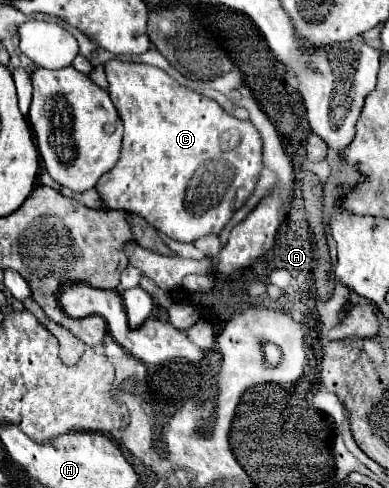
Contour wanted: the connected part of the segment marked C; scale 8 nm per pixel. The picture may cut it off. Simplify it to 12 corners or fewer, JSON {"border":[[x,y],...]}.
{"border":[[108,60],[124,122],[96,190],[178,242],[220,234],[262,170],[250,120]]}

